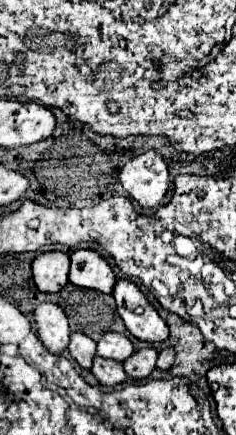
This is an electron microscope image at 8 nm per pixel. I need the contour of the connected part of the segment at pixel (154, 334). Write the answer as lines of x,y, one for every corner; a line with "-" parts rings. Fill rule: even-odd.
118,281
114,287
114,299
118,305
118,315
124,319
126,329
136,339
146,343
160,343
170,337
164,319
134,283

